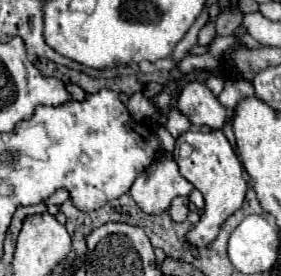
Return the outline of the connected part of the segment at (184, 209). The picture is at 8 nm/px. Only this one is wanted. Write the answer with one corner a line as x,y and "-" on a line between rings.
178,197
178,199
174,199
174,203
168,207
168,215
170,215
176,223
186,221
186,215
188,215
188,197

